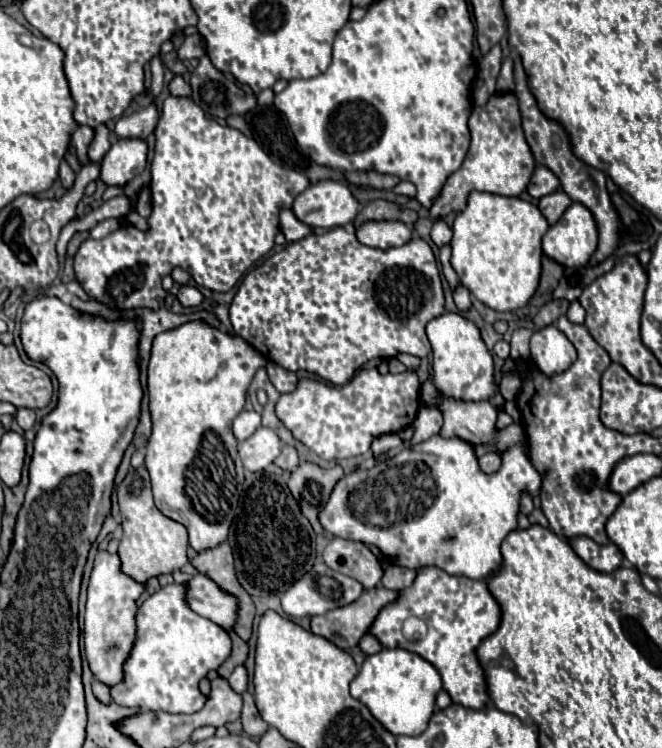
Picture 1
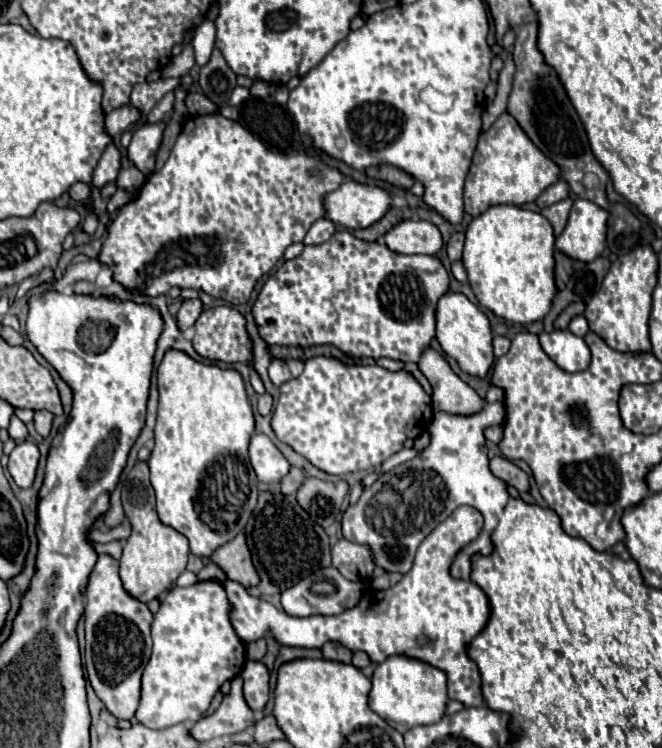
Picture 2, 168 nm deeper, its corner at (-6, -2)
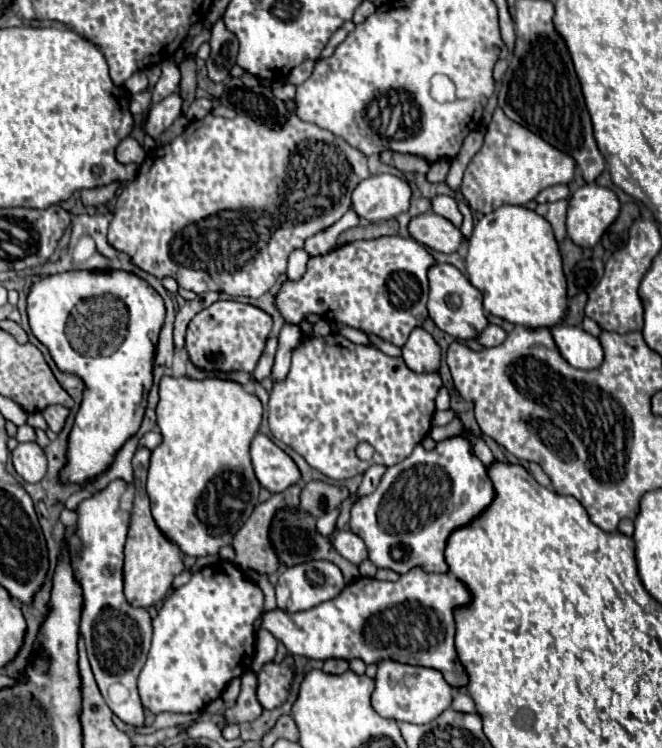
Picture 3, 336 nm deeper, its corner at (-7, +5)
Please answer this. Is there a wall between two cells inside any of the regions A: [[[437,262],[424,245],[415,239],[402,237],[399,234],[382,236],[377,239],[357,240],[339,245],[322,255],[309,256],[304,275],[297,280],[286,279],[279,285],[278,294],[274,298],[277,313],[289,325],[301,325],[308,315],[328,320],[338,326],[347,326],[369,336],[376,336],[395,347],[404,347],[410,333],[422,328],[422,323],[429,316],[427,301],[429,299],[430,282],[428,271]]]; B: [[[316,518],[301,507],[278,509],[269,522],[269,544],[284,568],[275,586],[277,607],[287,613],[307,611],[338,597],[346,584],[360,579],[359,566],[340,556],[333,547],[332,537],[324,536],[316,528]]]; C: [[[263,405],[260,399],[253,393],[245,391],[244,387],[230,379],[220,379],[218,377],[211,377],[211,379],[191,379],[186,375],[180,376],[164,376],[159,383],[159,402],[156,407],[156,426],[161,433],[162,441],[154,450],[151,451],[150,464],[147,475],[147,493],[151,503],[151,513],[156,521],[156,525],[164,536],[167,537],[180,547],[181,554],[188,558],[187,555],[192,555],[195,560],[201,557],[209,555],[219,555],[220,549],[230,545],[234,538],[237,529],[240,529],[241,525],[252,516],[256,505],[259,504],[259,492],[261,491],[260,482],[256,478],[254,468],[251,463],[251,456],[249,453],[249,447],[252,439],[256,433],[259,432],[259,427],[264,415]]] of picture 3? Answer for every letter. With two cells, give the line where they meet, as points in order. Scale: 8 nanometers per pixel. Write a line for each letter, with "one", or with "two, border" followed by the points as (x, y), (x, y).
A: one
B: two, border (284, 569), (312, 559), (325, 559), (333, 562), (339, 568), (343, 579), (347, 583)
C: one

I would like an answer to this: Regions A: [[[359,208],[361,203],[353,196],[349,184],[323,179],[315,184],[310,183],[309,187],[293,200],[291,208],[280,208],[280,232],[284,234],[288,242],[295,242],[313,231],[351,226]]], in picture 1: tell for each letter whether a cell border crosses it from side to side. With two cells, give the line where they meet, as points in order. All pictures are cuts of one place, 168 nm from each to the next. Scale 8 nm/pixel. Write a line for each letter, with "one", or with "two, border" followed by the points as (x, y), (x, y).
A: two, border (290, 208), (292, 213), (301, 222), (313, 230)

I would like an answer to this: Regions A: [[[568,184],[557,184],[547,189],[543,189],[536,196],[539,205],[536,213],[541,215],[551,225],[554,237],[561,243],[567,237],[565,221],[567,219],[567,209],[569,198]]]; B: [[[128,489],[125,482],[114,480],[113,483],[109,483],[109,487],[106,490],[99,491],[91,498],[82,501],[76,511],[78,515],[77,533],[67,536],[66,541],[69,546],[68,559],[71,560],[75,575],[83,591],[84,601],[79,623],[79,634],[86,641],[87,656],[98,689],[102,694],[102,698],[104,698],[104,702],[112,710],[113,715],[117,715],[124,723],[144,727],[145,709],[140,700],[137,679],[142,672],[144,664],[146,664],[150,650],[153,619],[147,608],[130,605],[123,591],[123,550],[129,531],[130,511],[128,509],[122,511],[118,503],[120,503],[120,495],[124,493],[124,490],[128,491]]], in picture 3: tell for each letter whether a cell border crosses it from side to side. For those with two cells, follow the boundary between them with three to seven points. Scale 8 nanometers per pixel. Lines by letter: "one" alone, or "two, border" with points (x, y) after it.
A: two, border (566, 199), (562, 198), (539, 204)
B: one

